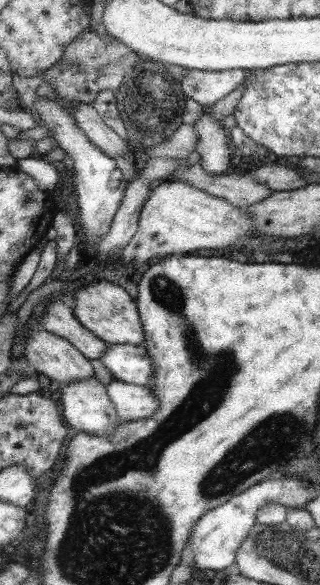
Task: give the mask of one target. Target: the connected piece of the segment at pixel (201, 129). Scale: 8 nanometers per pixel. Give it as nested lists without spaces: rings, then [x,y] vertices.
[[[207,108],[193,126],[197,137],[194,151],[199,154],[201,168],[208,175],[223,175],[229,165],[229,147],[225,135],[228,131],[223,131],[223,126],[215,122]]]

